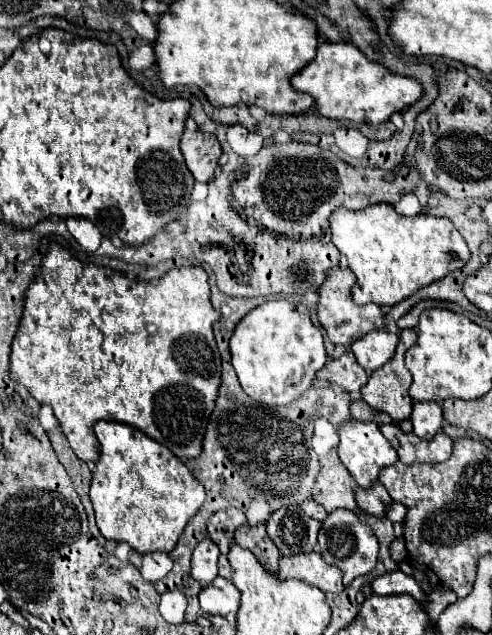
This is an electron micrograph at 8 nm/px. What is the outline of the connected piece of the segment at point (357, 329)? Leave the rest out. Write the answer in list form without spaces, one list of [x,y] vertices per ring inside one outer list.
[[[334,268],[330,270],[328,280],[320,288],[320,302],[318,302],[318,320],[326,330],[332,344],[352,344],[364,338],[372,330],[384,328],[384,312],[380,306],[358,306],[352,300],[350,288],[356,284],[356,276],[350,268]]]

